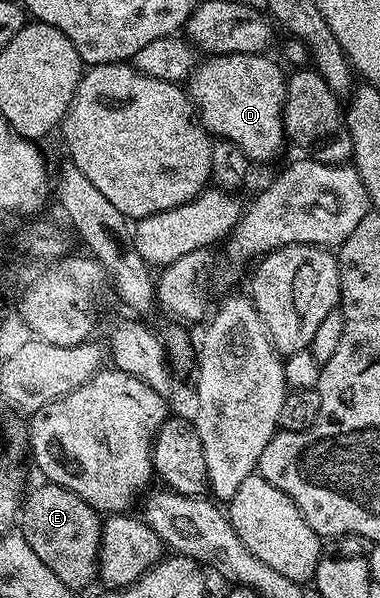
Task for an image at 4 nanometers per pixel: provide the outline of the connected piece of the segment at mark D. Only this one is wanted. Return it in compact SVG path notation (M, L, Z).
M219 54L217 56L207 57L202 61L199 61L197 65L195 65L194 72L188 79L188 93L190 95L190 101L193 102L195 107L200 111L200 121L203 127L205 127L215 139L236 144L244 151L244 153L246 153L246 155L248 155L251 163L258 164L258 162L272 161L273 158L281 152L282 145L285 147L288 142L286 130L282 127L282 109L286 103L287 79L287 75L285 73L282 74L283 67L281 65L278 67L277 64L270 59L270 56L267 56L266 54Z

